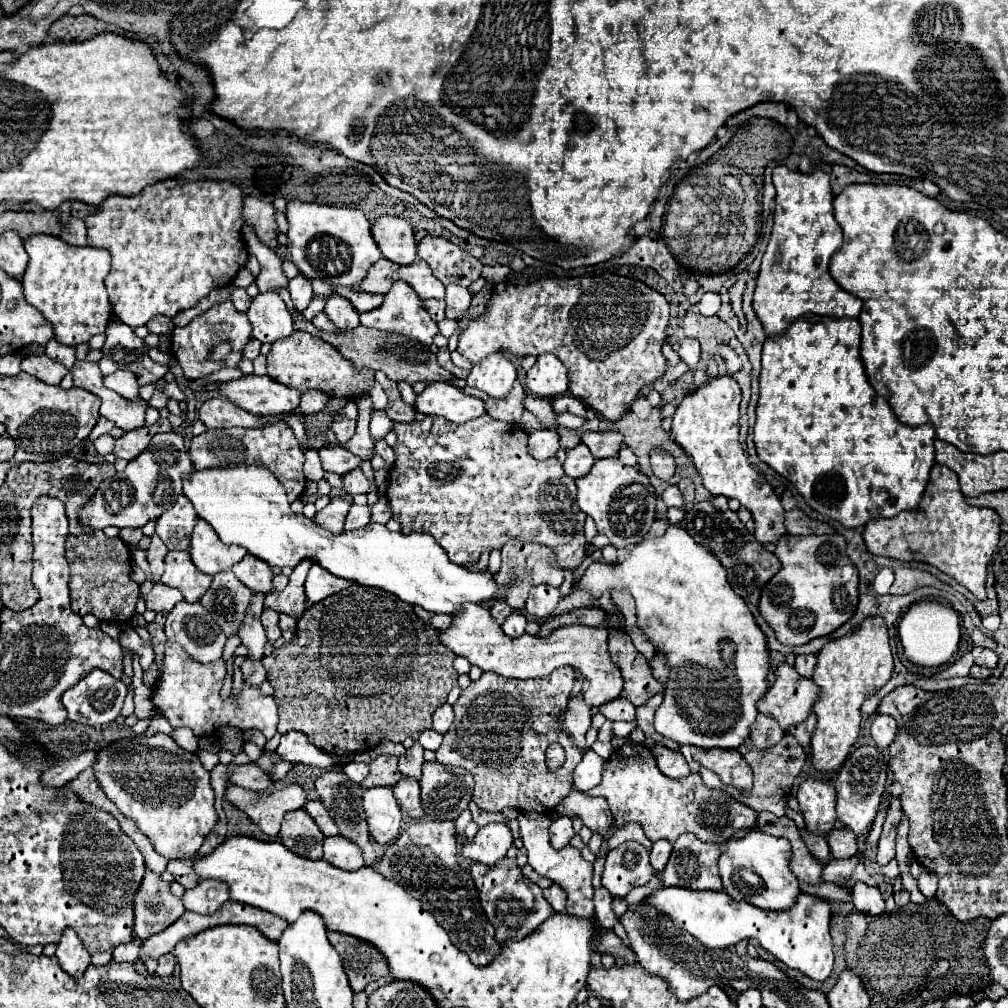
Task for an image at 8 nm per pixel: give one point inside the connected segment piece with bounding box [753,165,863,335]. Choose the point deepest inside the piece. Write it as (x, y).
(794, 279)

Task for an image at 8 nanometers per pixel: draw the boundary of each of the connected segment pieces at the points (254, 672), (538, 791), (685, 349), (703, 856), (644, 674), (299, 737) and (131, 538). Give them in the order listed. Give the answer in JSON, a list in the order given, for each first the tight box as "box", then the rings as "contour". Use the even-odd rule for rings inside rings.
[{"box":[241,659,267,685],"contour":[[[245,659],[245,663],[241,665],[241,671],[243,671],[243,679],[249,685],[261,685],[267,679],[263,663],[257,659]]]},{"box":[435,665,583,813],"contour":[[[567,665],[555,669],[555,673],[547,677],[525,681],[483,673],[479,681],[463,689],[453,705],[455,721],[449,733],[443,735],[443,745],[435,753],[437,761],[463,767],[473,775],[473,801],[483,811],[515,807],[517,811],[549,813],[571,791],[571,773],[583,757],[563,733],[551,731],[551,725],[555,725],[559,717],[559,709],[567,705],[573,683],[575,671],[567,669]],[[551,743],[559,743],[565,749],[565,763],[555,771],[549,771],[545,765],[545,751]]]},{"box":[673,337,699,369],"contour":[[[683,337],[683,339],[679,339],[679,341],[673,345],[673,349],[679,353],[679,357],[681,357],[691,369],[697,367],[697,363],[699,363],[699,341],[689,339],[689,337]]]},{"box":[663,833,723,891],"contour":[[[683,833],[671,851],[669,863],[663,869],[665,887],[685,887],[697,891],[723,891],[717,873],[719,845],[707,845],[691,833]]]},{"box":[609,631,663,707],"contour":[[[613,631],[609,637],[609,649],[613,661],[619,663],[625,685],[621,697],[631,701],[635,707],[663,691],[663,685],[651,677],[647,659],[633,647],[631,639],[623,631]]]},{"box":[277,733,339,769],"contour":[[[285,733],[277,747],[277,755],[289,763],[303,763],[321,769],[329,769],[335,763],[339,763],[337,757],[331,757],[321,749],[315,749],[315,745],[311,745],[307,737],[303,737],[303,733]]]},{"box":[119,529,143,547],"contour":[[[123,529],[123,531],[119,533],[119,539],[123,539],[123,543],[125,543],[127,547],[135,547],[141,537],[143,537],[143,531],[141,531],[141,529]]]}]

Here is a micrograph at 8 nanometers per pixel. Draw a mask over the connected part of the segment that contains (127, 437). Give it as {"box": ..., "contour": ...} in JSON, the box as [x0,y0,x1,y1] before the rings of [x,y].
{"box":[113,417,171,461],"contour":[[[161,417],[161,419],[159,419],[157,423],[153,423],[153,425],[145,425],[145,427],[141,427],[141,429],[129,431],[129,433],[125,433],[123,437],[119,437],[119,439],[115,441],[113,453],[115,453],[115,457],[121,457],[121,459],[125,459],[125,461],[131,461],[131,459],[135,459],[139,453],[143,453],[143,451],[147,449],[149,441],[151,441],[151,437],[153,437],[155,433],[167,433],[167,431],[171,431],[171,425],[169,425],[167,419]]]}

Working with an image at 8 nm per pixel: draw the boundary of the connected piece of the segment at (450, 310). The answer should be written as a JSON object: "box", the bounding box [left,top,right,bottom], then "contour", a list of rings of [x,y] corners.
{"box":[445,285,471,321],"contour":[[[449,285],[449,287],[447,287],[445,303],[447,303],[445,315],[447,315],[449,319],[455,319],[455,321],[457,321],[457,319],[465,313],[465,309],[469,307],[471,295],[469,295],[469,291],[463,289],[461,285]]]}

